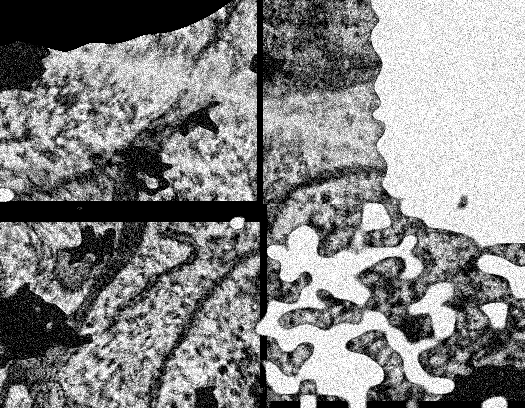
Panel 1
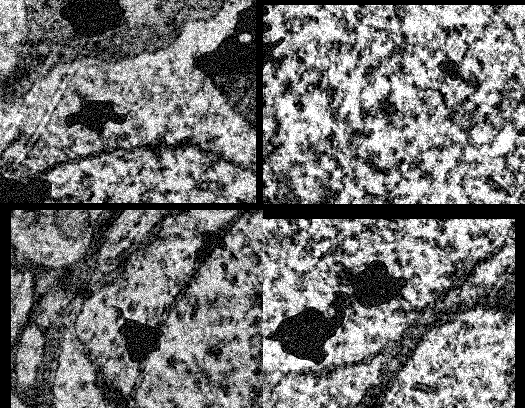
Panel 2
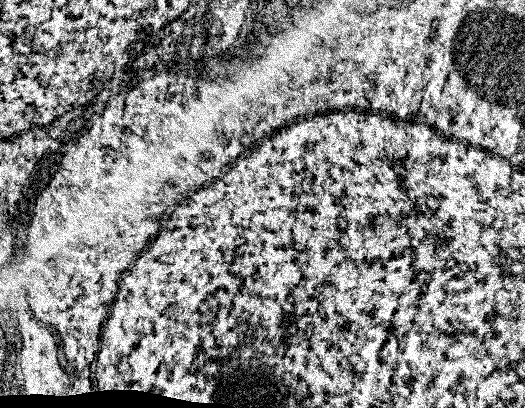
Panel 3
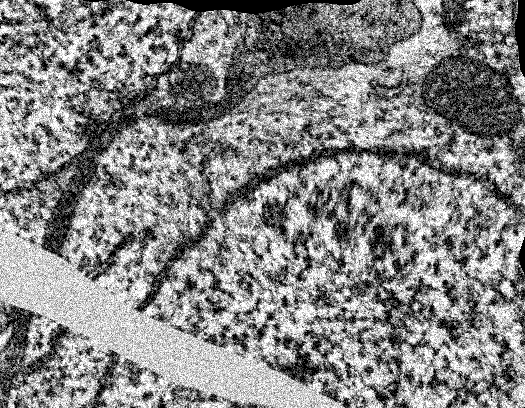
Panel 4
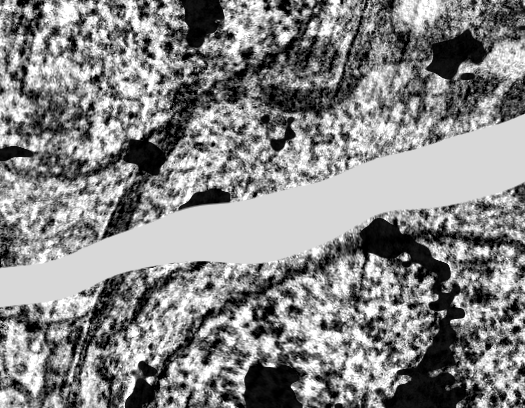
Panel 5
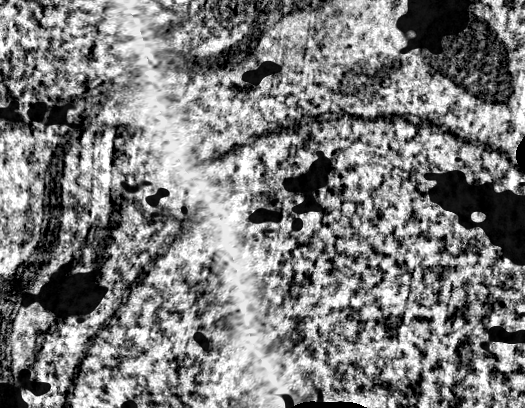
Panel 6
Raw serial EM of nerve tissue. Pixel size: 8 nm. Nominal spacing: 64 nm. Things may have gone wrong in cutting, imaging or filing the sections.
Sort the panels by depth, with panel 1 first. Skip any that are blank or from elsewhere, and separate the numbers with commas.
1, 2, 3, 4, 5, 6

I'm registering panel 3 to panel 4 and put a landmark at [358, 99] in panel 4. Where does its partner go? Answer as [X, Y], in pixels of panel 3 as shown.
[383, 49]

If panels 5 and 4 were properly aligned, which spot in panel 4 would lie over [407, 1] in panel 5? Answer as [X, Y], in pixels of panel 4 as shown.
[285, 17]

